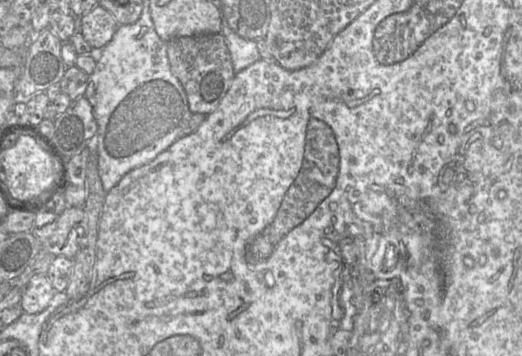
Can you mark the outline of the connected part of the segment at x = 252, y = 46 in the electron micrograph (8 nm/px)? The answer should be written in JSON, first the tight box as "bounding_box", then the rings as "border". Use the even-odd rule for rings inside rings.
{"bounding_box":[221,16,261,74],"border":[[[222,16],[221,34],[225,38],[228,46],[232,66],[235,74],[244,68],[258,61],[261,56],[255,40],[245,39],[236,34],[228,25],[226,19]]]}

